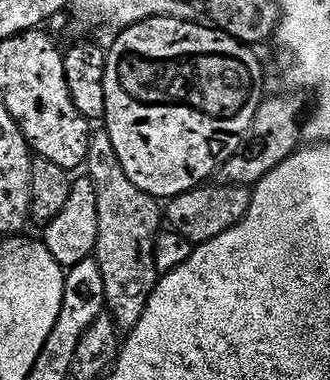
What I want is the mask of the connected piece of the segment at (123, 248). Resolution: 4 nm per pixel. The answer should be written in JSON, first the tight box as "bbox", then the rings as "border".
{"bbox":[87,130,163,301],"border":[[[94,130],[89,136],[87,178],[95,185],[95,201],[99,201],[99,237],[95,258],[103,277],[105,298],[113,301],[129,299],[132,295],[144,296],[152,292],[159,279],[153,245],[163,227],[163,207],[158,200],[143,193],[127,173],[123,173],[119,153],[115,153],[115,145],[111,145],[108,130],[100,130]]]}

